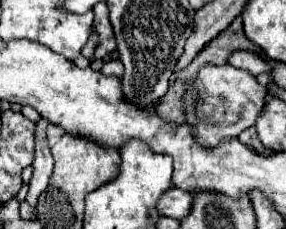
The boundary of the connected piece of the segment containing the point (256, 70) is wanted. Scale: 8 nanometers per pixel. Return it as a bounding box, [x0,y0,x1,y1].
[227,50,269,76]

